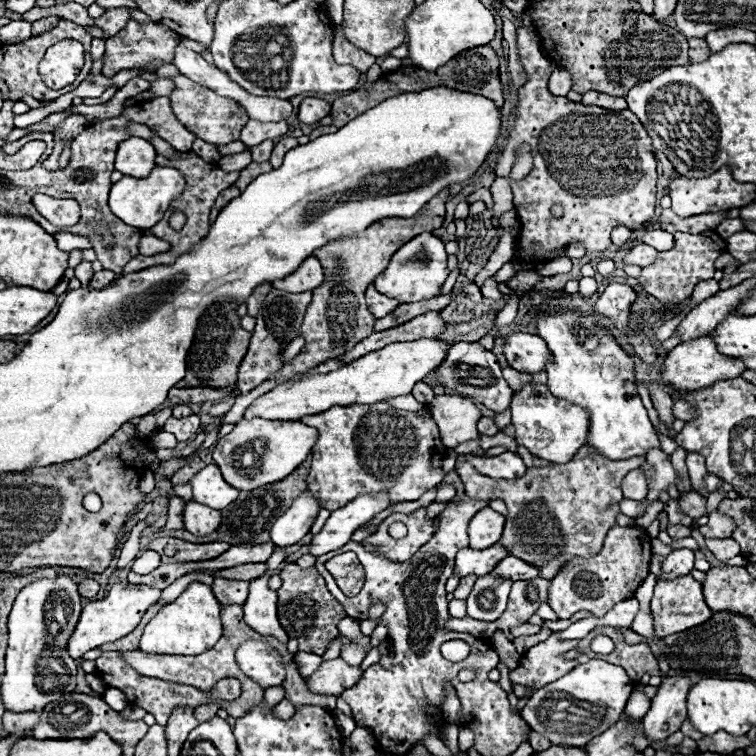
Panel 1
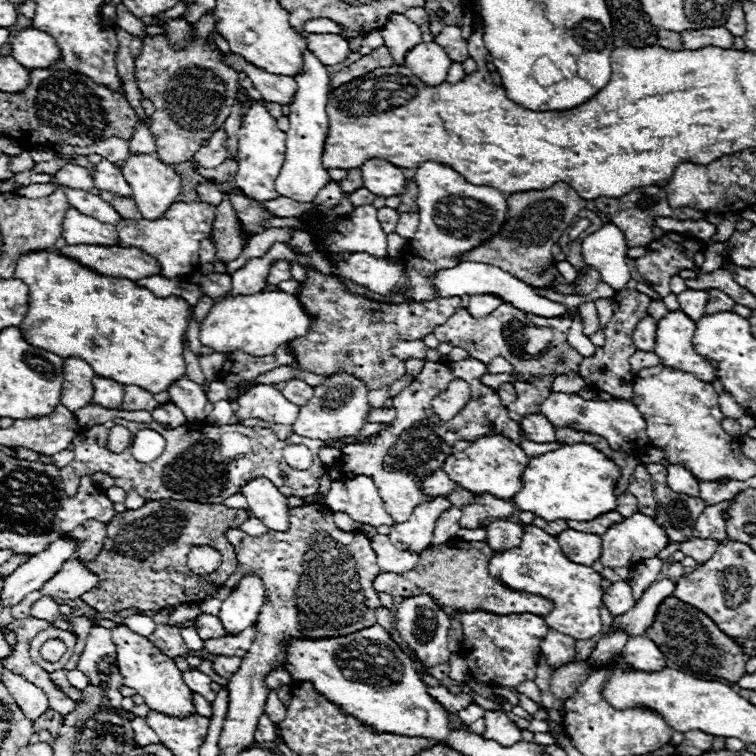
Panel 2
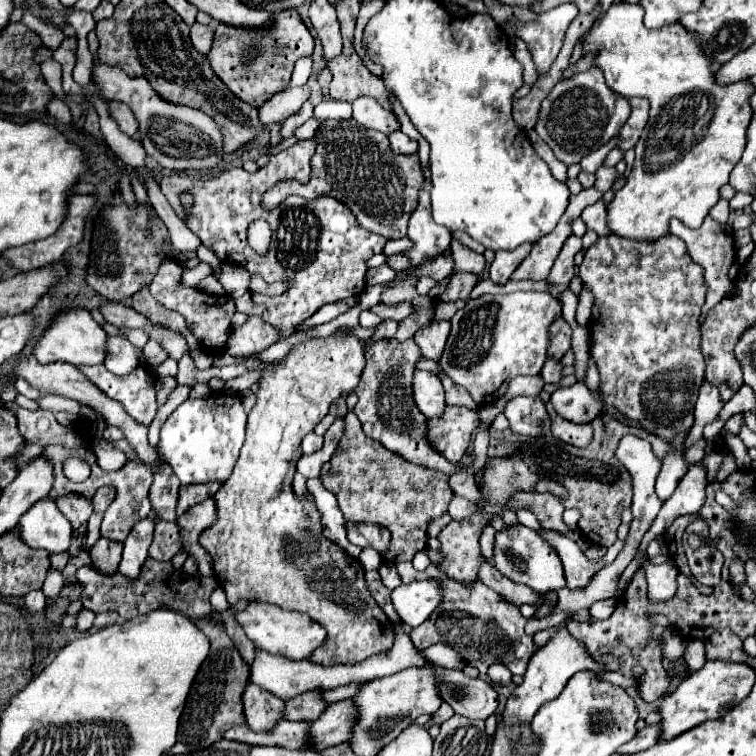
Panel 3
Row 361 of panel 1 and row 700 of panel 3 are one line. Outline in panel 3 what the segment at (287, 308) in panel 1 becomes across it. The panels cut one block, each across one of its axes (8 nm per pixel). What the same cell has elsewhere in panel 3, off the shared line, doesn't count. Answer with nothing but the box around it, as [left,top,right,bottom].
[242,684,284,732]

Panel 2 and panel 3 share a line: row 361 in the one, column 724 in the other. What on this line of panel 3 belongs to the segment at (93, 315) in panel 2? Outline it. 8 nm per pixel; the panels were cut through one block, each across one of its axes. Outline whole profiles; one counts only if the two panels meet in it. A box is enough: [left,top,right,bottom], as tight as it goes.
[584,2,754,240]

